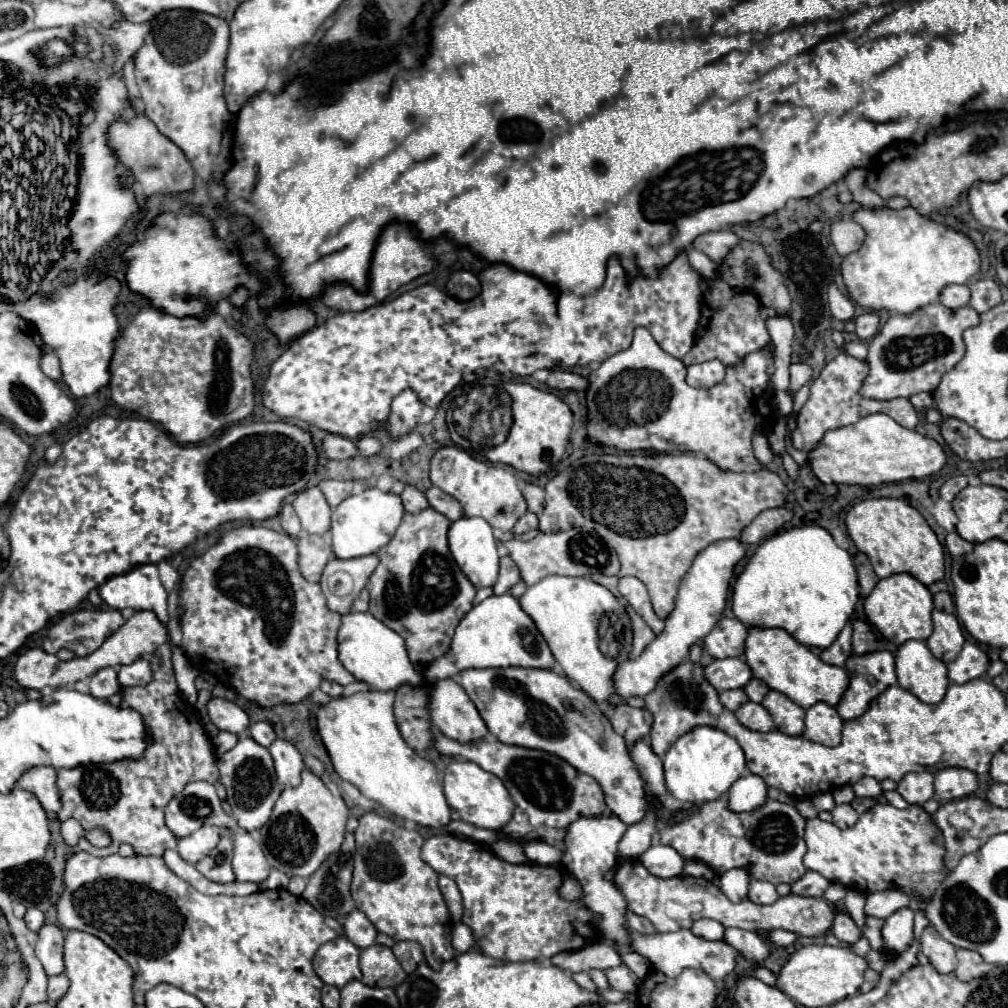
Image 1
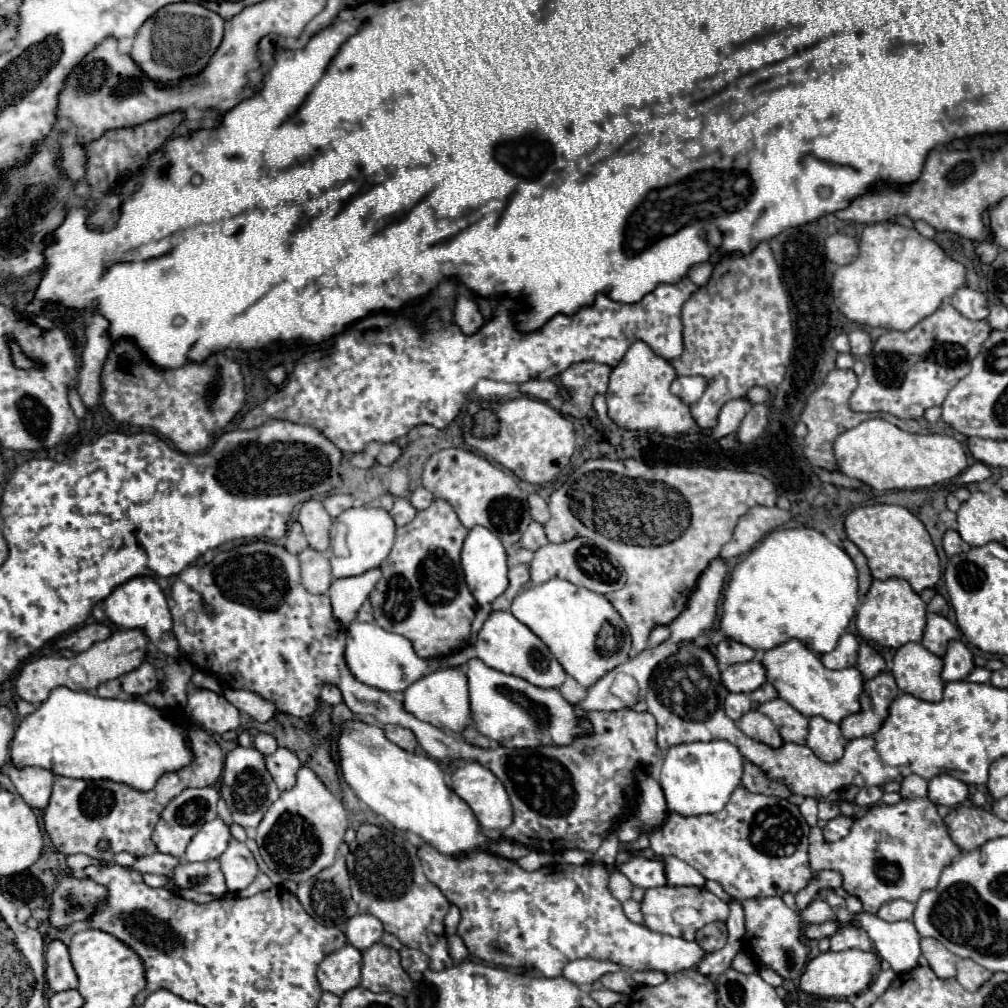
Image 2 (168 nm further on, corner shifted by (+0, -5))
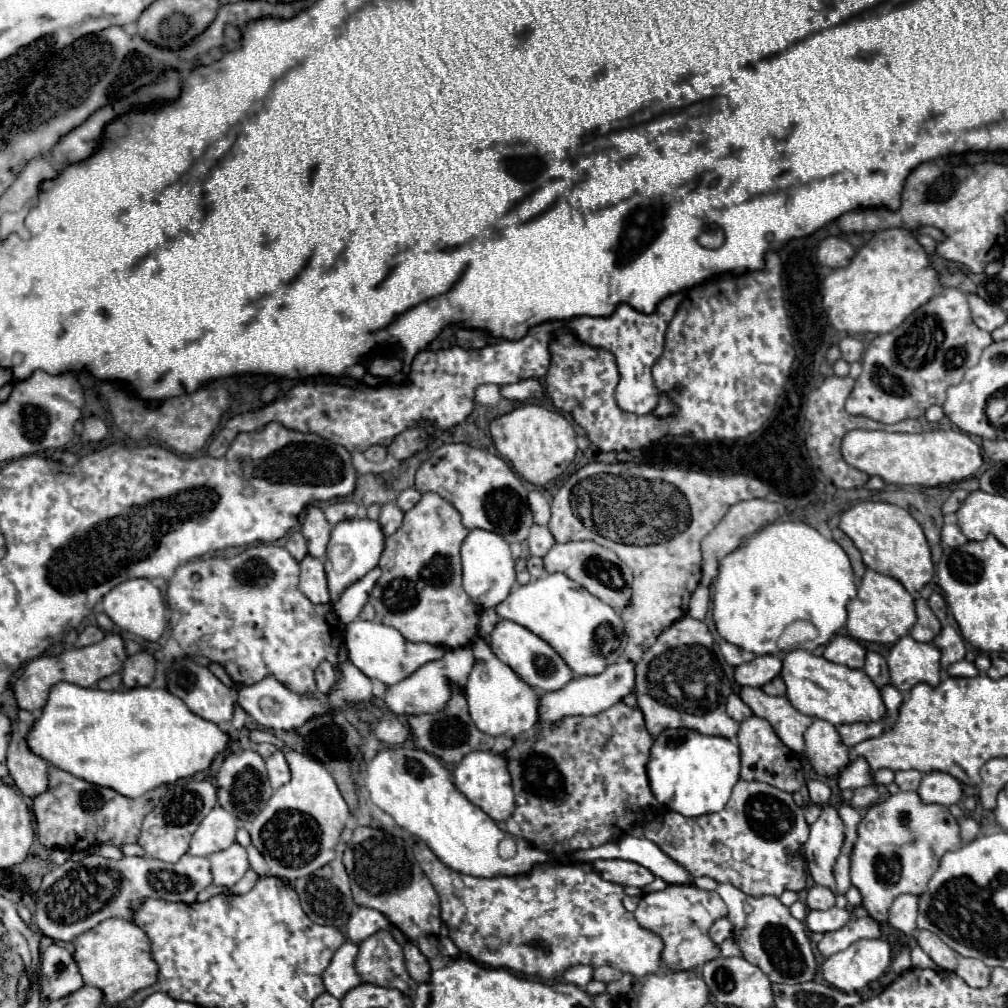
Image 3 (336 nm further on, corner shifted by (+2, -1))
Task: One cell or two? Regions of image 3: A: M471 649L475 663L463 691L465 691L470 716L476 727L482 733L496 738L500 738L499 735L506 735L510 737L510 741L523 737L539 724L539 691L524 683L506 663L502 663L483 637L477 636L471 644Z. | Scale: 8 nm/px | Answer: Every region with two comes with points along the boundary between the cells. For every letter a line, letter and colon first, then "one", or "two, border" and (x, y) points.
A: one

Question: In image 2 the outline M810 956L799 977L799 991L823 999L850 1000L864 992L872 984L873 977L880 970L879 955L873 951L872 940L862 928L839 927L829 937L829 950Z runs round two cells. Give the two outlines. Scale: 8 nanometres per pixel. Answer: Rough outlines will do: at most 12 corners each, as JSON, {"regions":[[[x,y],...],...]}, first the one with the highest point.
{"regions":[[[841,926],[829,937],[829,950],[871,951],[862,928]],[[876,951],[818,952],[799,991],[850,1000],[880,970]]]}

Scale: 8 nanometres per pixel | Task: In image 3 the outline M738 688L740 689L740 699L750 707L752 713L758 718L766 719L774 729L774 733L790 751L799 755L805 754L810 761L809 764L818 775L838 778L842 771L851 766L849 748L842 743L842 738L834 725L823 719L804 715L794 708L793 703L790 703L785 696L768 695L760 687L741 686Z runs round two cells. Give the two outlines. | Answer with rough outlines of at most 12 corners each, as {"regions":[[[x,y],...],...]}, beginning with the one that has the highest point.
{"regions":[[[741,686],[739,696],[795,754],[813,717],[785,696]],[[813,718],[803,754],[818,775],[838,778],[851,766],[837,728]]]}

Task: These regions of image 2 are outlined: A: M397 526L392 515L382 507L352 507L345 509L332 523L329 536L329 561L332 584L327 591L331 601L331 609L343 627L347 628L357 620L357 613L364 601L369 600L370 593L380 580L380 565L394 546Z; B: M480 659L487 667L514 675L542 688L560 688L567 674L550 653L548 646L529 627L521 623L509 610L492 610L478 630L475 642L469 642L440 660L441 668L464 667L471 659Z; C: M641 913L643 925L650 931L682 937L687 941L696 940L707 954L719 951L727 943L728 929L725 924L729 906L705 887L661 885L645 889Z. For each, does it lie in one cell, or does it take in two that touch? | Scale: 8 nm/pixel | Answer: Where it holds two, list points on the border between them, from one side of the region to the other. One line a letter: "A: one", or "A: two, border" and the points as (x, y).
A: two, border (378, 568), (370, 568), (352, 576), (333, 578)
B: one
C: two, border (724, 922), (715, 920), (704, 924), (695, 933), (695, 939)

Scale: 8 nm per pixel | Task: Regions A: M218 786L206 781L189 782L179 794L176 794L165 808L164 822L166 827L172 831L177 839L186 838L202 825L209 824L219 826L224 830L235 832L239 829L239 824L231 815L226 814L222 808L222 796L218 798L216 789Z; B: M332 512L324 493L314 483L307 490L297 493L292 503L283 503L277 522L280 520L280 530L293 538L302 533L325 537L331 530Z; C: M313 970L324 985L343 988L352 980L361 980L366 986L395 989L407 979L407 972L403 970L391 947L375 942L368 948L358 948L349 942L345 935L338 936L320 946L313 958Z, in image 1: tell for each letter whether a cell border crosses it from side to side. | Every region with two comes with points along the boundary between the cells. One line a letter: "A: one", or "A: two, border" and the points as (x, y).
A: one
B: two, border (291, 503), (299, 519), (302, 532)
C: two, border (361, 949), (358, 958), (361, 979)

